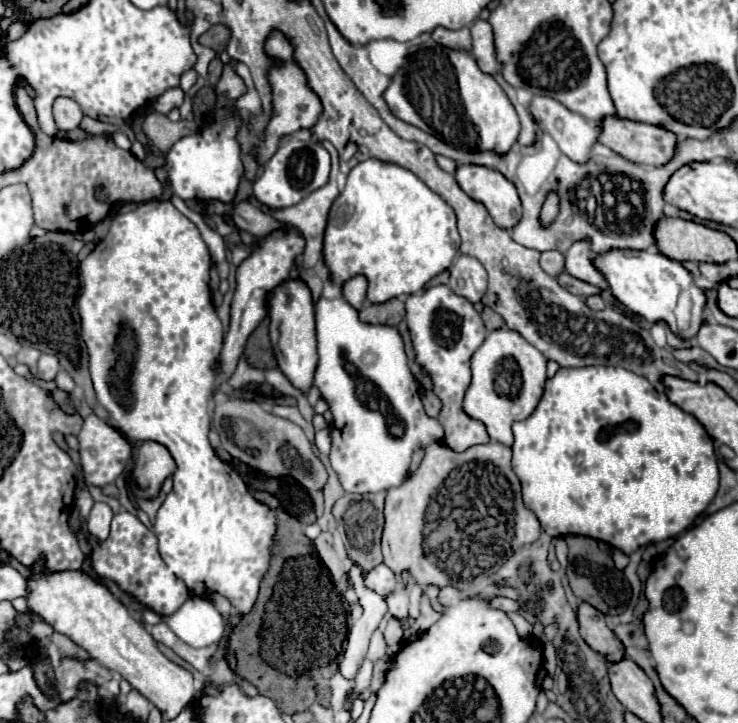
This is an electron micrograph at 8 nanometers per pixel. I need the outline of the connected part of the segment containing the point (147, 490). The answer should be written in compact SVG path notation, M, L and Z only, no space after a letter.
M142 442L138 448L136 466L132 470L132 486L138 498L156 498L168 476L176 470L176 462L170 450L158 442Z

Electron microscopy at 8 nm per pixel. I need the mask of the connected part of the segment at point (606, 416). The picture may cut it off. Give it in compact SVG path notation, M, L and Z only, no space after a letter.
M586 366L586 368L560 368L554 378L546 382L544 396L532 416L528 416L522 422L516 422L512 426L514 430L514 456L512 456L512 468L522 484L524 504L538 516L542 528L550 536L568 536L568 534L580 534L590 536L596 540L602 540L614 548L620 548L626 554L632 554L640 546L646 546L650 542L660 542L672 536L682 534L714 500L718 492L718 466L716 466L716 454L712 438L706 434L704 426L692 416L680 410L676 404L672 404L664 392L658 392L646 378L624 370L620 366Z

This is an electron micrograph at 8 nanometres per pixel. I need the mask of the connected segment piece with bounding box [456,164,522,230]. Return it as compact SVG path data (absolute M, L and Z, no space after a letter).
M460 164L456 168L458 186L476 202L484 204L492 220L512 230L522 216L522 204L516 186L498 170L476 164Z

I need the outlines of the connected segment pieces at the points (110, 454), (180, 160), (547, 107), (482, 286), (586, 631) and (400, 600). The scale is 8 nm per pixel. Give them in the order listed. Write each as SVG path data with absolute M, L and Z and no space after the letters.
M90 414L84 420L82 430L78 434L78 442L80 442L80 460L82 460L84 474L86 474L86 482L94 486L112 484L132 456L132 446L128 444L128 440L116 428L100 420L96 414Z
M224 66L222 78L216 86L218 92L218 104L216 104L216 124L212 130L202 130L192 136L180 138L172 150L166 154L166 170L174 188L174 194L182 200L222 200L232 202L236 196L238 180L244 172L242 160L240 160L240 144L236 140L236 132L240 126L240 120L232 114L236 106L230 100L236 100L244 92L242 80L234 74L230 66Z
M534 96L528 104L528 110L568 158L572 158L574 162L588 160L590 146L600 134L596 122L570 112L564 104L548 96Z
M458 256L450 266L450 282L448 286L462 298L472 304L480 302L486 294L486 270L472 256Z
M586 602L578 606L578 624L580 624L580 636L584 638L584 642L598 654L606 656L608 662L618 662L624 656L620 642L606 626L604 614L598 612L594 606Z
M398 578L398 588L394 590L394 594L388 596L386 604L388 604L388 614L400 626L404 626L404 620L408 618L408 586L404 584L404 578Z

